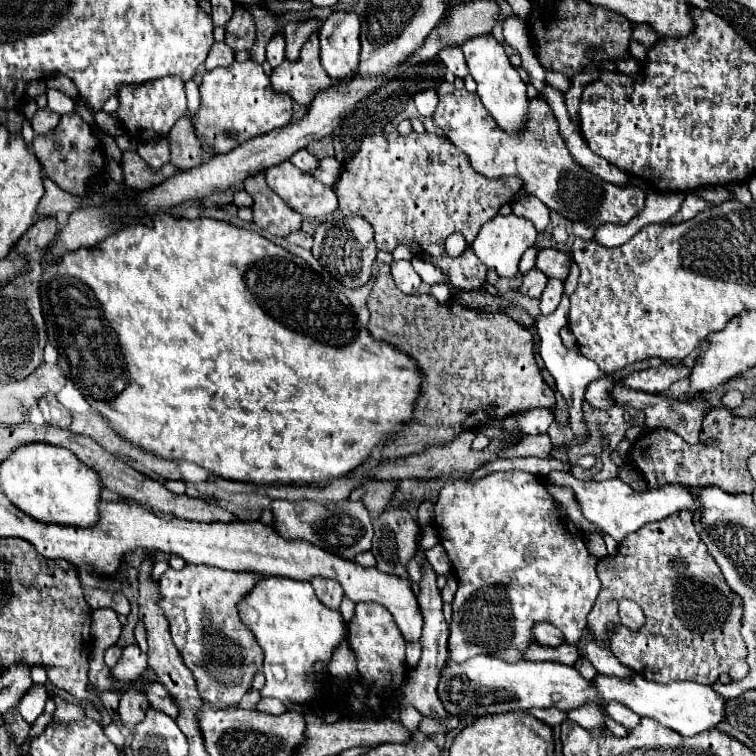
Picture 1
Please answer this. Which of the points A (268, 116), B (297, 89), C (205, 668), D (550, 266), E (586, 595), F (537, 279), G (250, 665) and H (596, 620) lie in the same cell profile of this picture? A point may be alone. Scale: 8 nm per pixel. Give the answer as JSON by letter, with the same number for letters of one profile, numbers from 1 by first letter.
{"A":1,"B":2,"C":3,"D":4,"E":5,"F":6,"G":3,"H":7}

